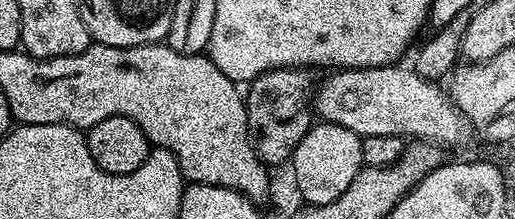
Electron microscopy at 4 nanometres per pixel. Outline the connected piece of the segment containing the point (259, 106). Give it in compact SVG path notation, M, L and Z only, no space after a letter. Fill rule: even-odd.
M281 67L265 71L249 84L246 101L246 119L250 122L254 150L267 165L287 162L293 156L296 145L312 126L312 107L308 100L316 87L309 70L300 67ZM311 115L311 119L310 119ZM262 134L262 135L258 135Z

